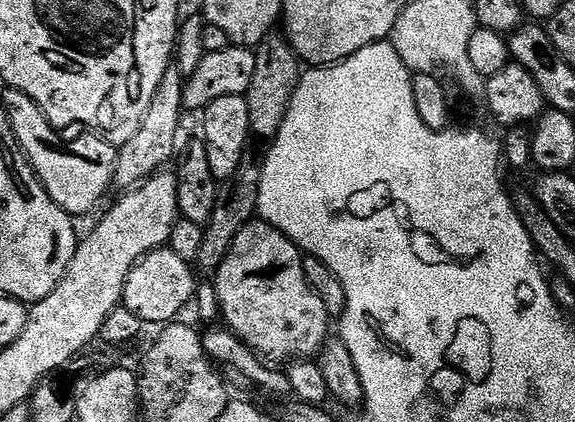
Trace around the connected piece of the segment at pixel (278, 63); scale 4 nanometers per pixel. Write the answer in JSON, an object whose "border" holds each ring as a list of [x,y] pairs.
{"border":[[[284,34],[267,36],[255,49],[255,53],[254,78],[244,96],[250,110],[251,135],[272,140],[280,132],[289,110],[289,102],[294,98],[296,87],[300,85],[302,61]]]}

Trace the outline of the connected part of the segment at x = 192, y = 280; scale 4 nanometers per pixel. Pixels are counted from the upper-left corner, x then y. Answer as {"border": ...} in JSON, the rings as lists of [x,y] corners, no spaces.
{"border":[[[172,246],[156,248],[148,252],[130,270],[124,287],[123,307],[128,308],[145,325],[167,326],[177,319],[184,307],[193,303],[198,279],[192,273],[193,265],[183,260]]]}

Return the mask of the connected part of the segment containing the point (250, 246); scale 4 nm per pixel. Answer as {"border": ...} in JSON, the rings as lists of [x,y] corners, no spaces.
{"border":[[[263,222],[247,224],[238,238],[234,238],[234,246],[230,246],[230,254],[226,254],[222,266],[216,269],[214,283],[223,323],[265,361],[295,362],[315,357],[324,341],[329,339],[330,317],[326,306],[322,306],[322,298],[318,298],[306,278],[304,256],[294,241],[280,233],[279,228]]]}

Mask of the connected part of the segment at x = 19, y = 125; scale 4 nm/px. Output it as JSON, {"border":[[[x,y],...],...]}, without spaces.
{"border":[[[8,88],[5,93],[2,106],[6,114],[10,114],[10,126],[14,126],[20,148],[28,155],[28,161],[42,182],[46,194],[50,194],[57,206],[73,218],[94,211],[99,206],[100,199],[107,194],[108,187],[113,187],[117,149],[107,139],[96,134],[88,134],[92,136],[85,138],[81,148],[67,148],[60,141],[61,133],[53,128],[34,101],[13,88]]]}

